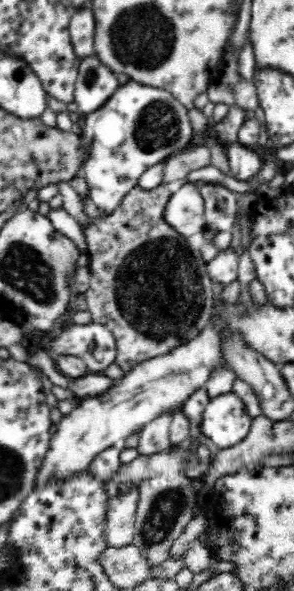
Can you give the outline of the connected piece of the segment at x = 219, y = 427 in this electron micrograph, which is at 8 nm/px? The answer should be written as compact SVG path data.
M231 390L209 400L204 411L202 433L225 450L247 438L253 419L245 402Z

